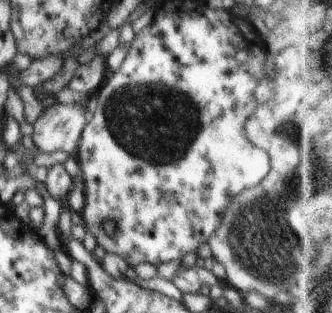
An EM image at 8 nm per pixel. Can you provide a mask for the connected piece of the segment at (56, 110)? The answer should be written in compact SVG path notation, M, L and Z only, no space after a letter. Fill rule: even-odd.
M59 103L49 104L43 109L43 113L36 119L32 140L40 152L50 153L59 151L76 154L80 142L80 135L88 123L90 108L84 108L80 103Z

